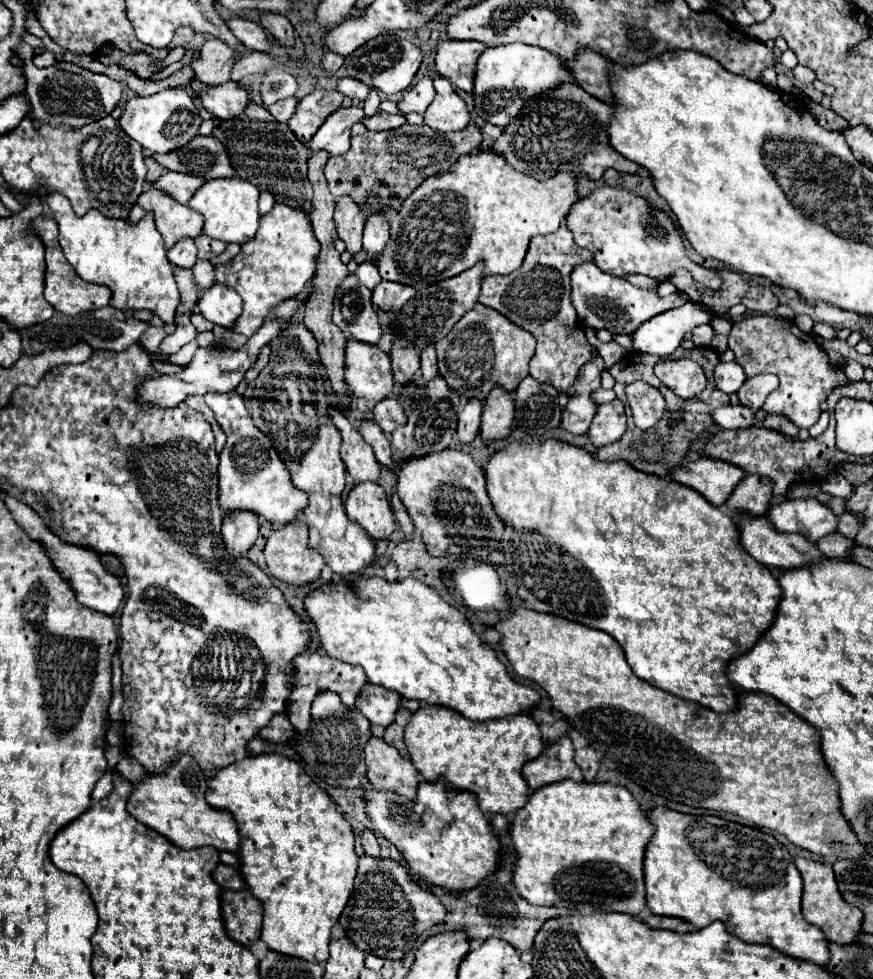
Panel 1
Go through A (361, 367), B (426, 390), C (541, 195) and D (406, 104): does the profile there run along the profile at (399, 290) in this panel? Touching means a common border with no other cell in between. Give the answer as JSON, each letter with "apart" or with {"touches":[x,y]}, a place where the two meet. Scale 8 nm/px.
{"A":"apart","B":"apart","C":{"touches":[401,283]},"D":"apart"}

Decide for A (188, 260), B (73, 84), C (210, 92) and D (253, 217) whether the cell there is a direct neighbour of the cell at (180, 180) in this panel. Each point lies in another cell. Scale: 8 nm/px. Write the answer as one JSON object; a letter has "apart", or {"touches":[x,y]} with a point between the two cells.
{"A":"apart","B":"apart","C":"apart","D":{"touches":[195,192]}}

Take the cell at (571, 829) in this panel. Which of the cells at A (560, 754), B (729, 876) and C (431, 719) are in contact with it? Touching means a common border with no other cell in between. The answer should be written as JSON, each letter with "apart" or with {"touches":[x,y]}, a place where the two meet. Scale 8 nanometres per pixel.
{"A":{"touches":[558,781]},"B":{"touches":[643,856]},"C":{"touches":[524,804]}}

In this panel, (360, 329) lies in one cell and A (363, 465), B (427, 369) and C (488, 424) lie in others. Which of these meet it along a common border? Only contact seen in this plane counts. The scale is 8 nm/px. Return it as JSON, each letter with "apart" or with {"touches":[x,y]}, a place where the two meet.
{"A":"apart","B":"apart","C":"apart"}

